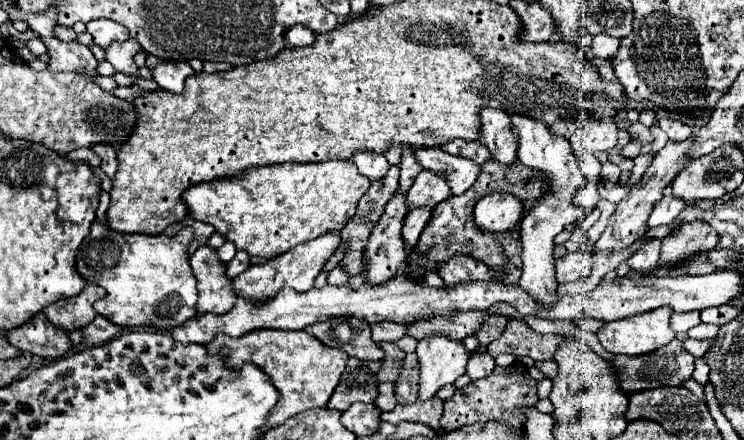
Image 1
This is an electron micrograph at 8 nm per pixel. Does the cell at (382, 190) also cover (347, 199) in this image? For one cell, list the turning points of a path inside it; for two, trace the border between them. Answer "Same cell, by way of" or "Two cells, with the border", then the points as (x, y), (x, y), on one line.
Two cells, with the border (339, 232), (354, 215), (359, 199), (367, 192), (372, 182)

